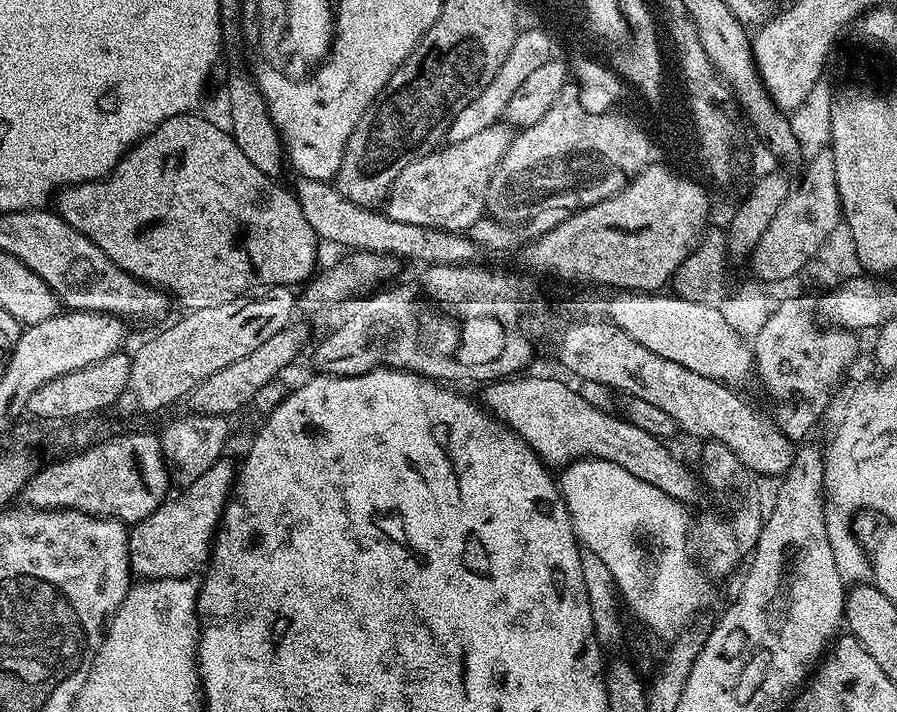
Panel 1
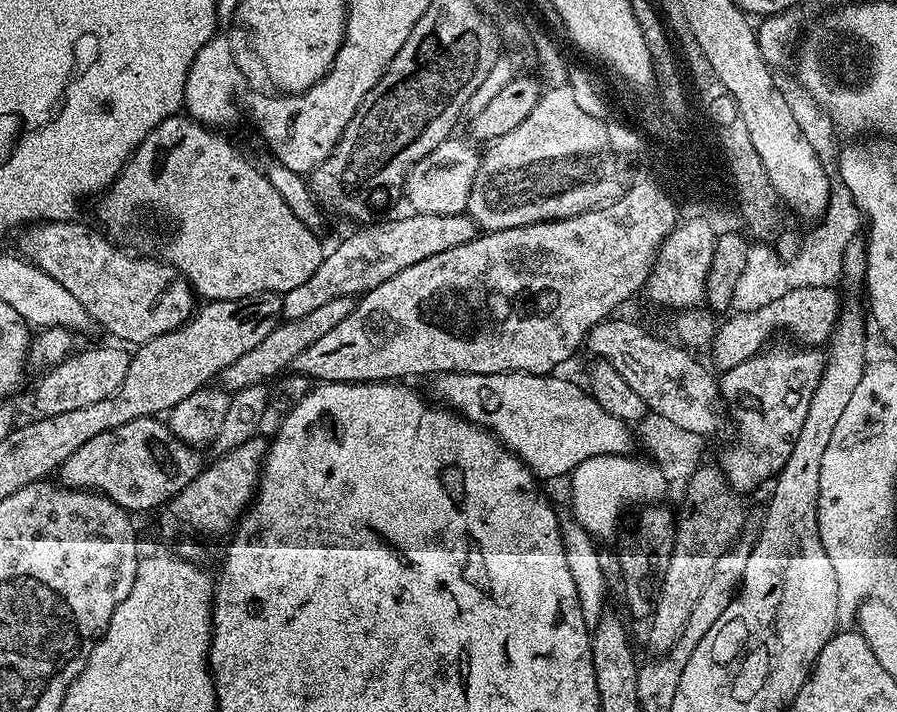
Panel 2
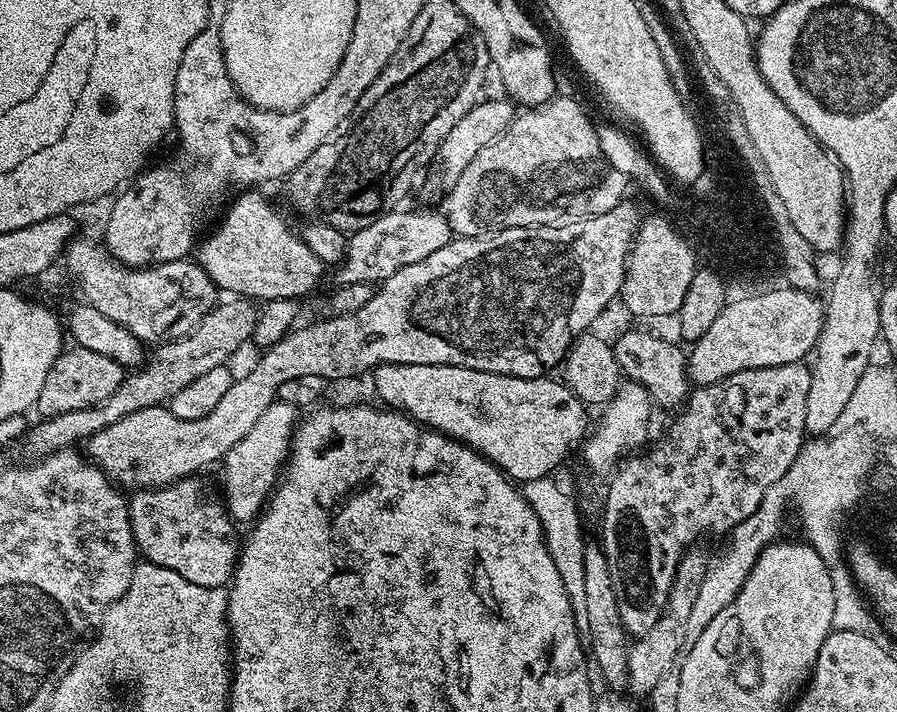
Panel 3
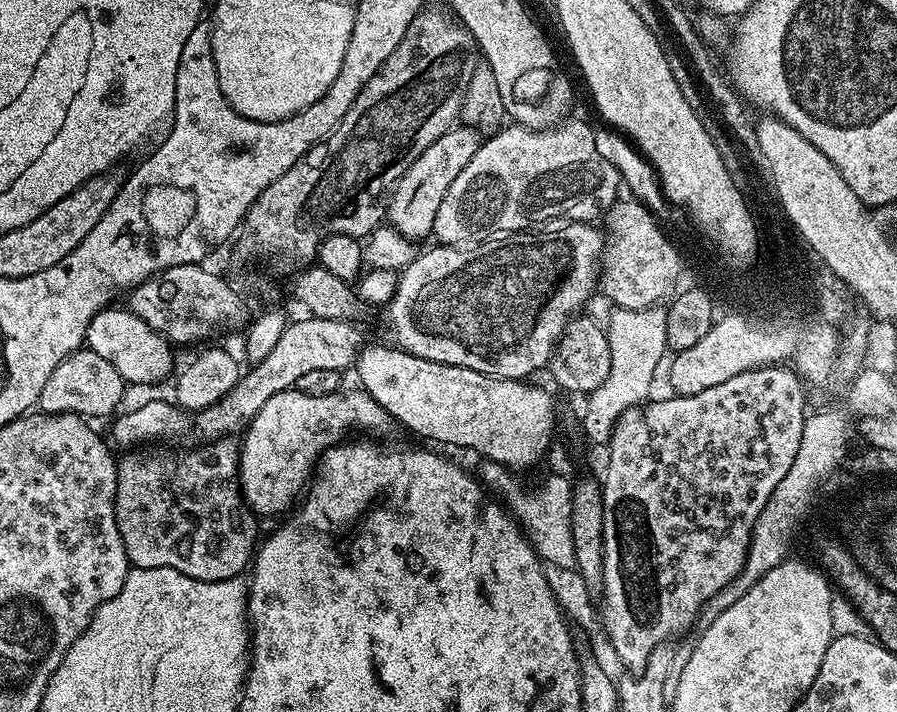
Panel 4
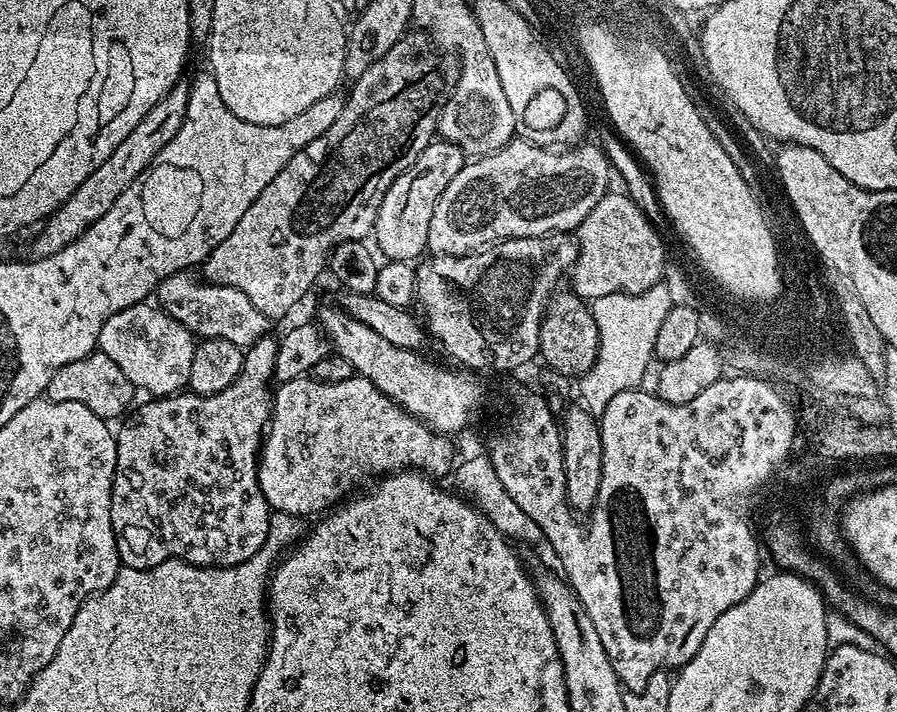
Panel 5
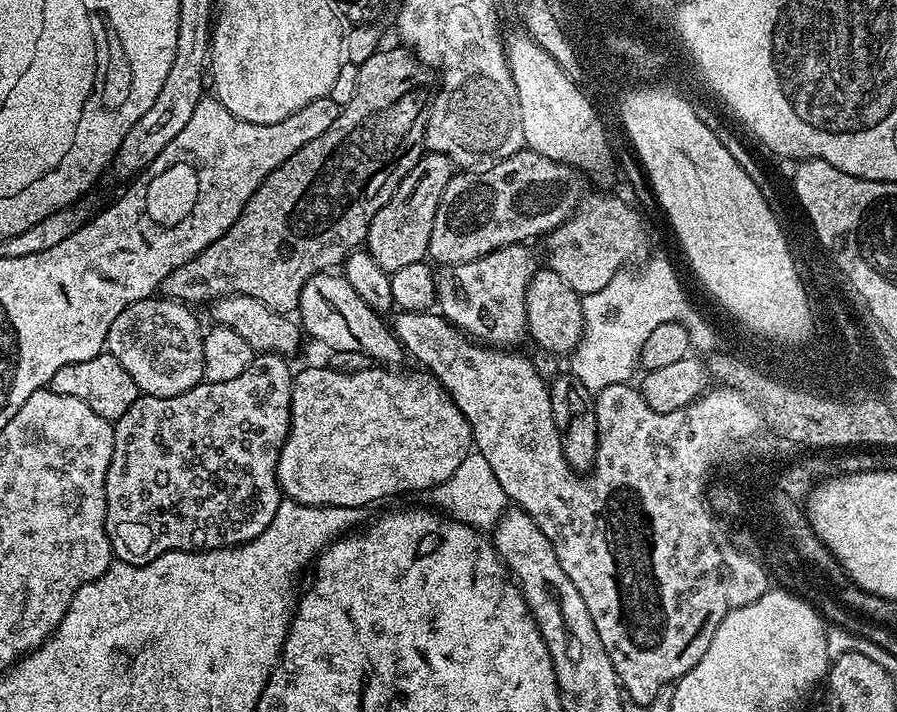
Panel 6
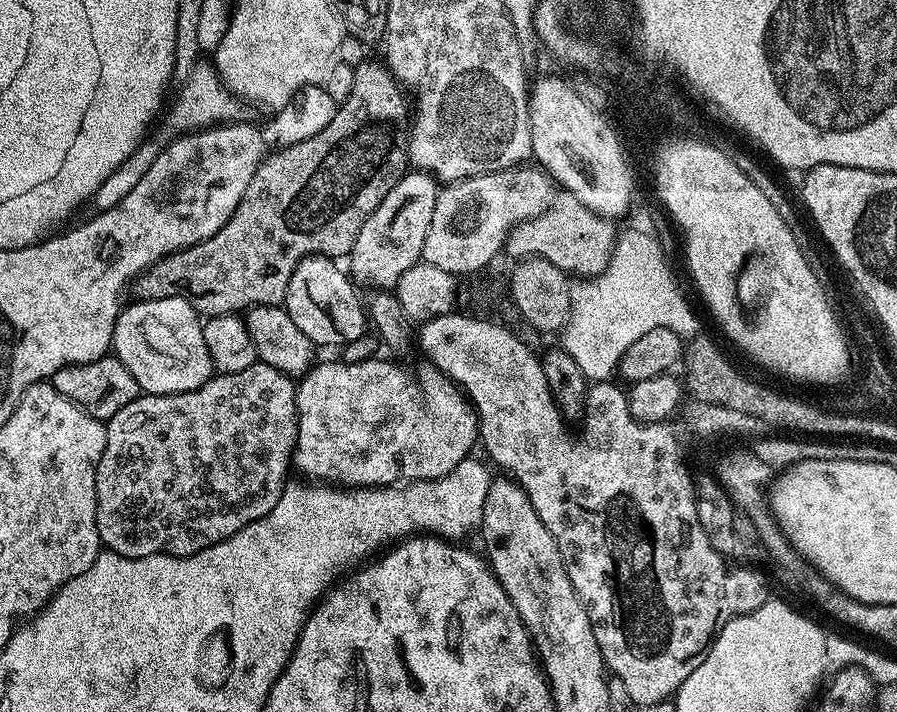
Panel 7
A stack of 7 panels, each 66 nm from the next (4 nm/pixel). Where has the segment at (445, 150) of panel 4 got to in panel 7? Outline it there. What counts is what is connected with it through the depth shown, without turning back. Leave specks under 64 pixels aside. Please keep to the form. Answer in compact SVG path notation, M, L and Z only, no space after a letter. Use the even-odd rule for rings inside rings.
M409 170L404 177L382 198L378 210L362 222L358 238L354 242L346 264L357 285L372 284L376 290L395 289L396 283L410 270L410 266L421 263L426 242L426 230L430 230L430 218L434 218L434 202L438 181L430 172Z

